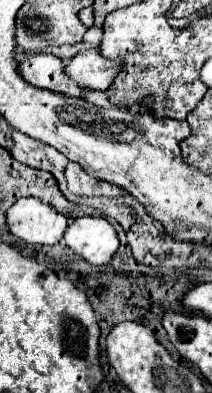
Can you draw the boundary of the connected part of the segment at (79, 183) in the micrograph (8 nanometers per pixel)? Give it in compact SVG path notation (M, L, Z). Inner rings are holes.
M75 162L67 164L65 178L67 178L69 190L73 194L77 194L77 196L109 196L109 198L117 198L117 196L123 194L123 190L119 186L113 186L109 182L103 182L103 180L97 180L93 176L89 176Z

